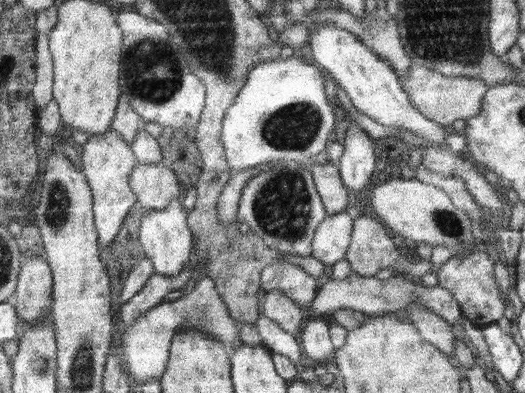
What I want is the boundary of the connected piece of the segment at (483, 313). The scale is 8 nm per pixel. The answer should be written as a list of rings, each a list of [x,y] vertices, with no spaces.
[[[478,246],[466,254],[452,255],[452,258],[438,270],[437,286],[446,288],[454,296],[460,306],[461,315],[475,326],[495,323],[504,315],[503,297],[494,281],[494,264],[495,260],[490,257],[487,250]]]

